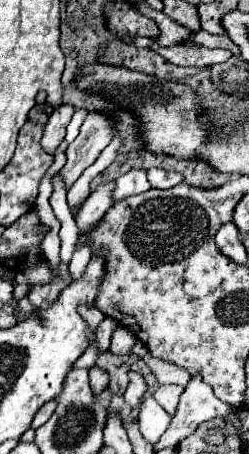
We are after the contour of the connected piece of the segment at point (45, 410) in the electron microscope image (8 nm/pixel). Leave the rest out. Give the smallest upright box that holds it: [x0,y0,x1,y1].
[31,399,57,429]

